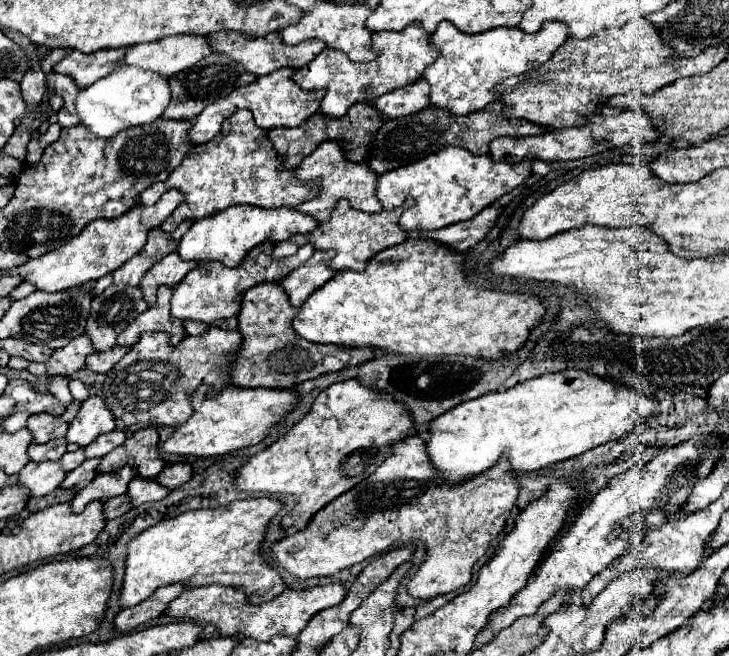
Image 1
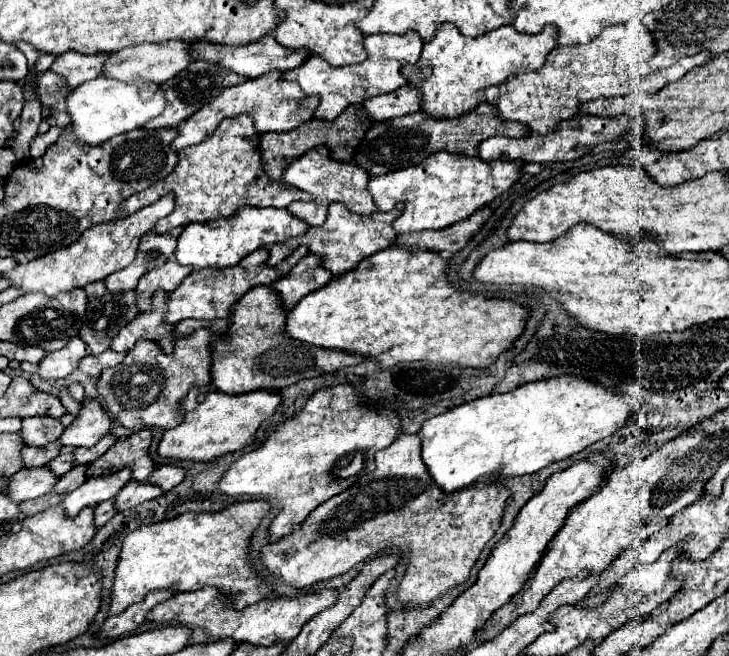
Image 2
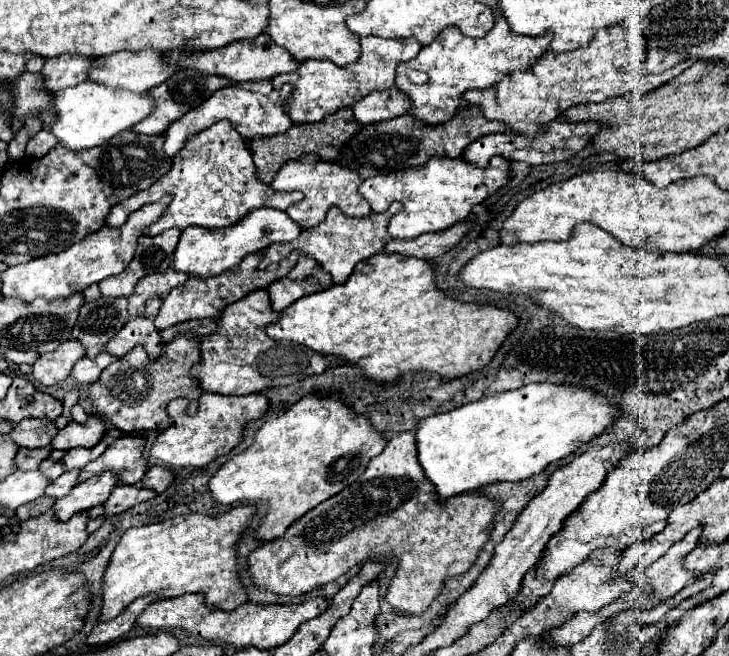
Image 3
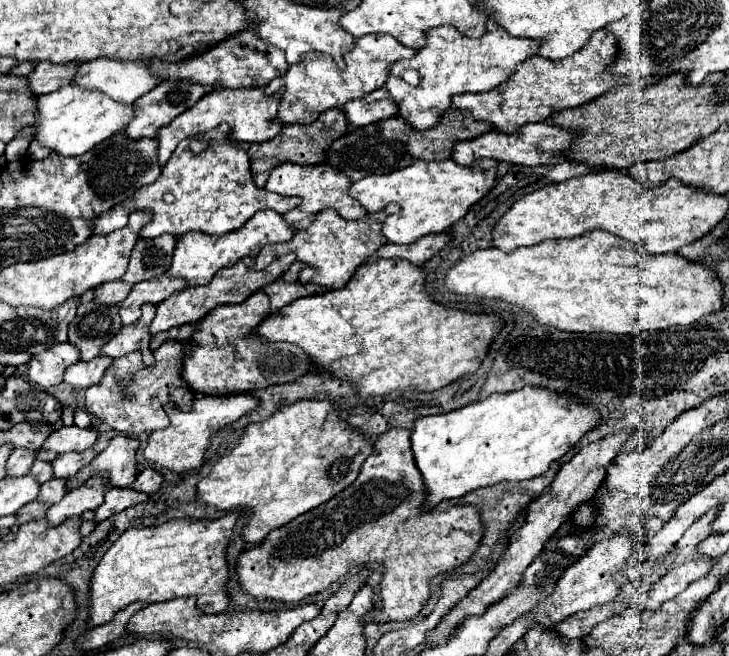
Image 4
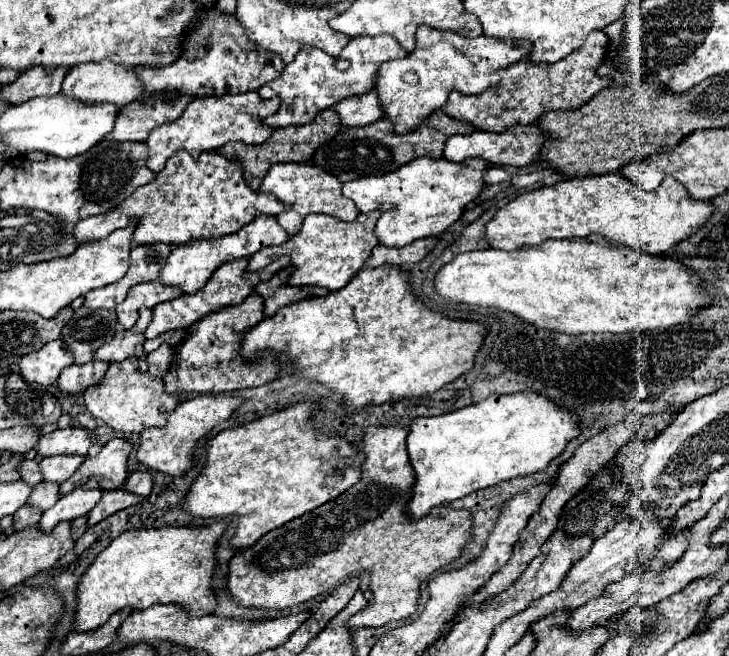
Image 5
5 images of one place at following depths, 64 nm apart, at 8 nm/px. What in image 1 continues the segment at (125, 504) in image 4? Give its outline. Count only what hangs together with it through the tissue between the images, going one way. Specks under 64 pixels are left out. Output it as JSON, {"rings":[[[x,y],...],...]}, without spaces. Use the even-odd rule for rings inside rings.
{"rings":[[[136,476],[130,484],[128,484],[128,496],[130,496],[130,504],[132,506],[140,506],[144,502],[156,502],[162,500],[170,490],[160,486],[156,480],[150,478],[140,478]]]}

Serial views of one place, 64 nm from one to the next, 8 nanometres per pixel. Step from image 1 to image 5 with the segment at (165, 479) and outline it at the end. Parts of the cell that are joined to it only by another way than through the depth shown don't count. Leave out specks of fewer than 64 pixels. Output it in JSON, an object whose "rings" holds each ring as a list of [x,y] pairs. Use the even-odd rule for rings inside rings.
{"rings":[[[132,472],[124,490],[140,496],[148,496],[152,492],[152,486],[154,486],[154,478],[150,472]]]}

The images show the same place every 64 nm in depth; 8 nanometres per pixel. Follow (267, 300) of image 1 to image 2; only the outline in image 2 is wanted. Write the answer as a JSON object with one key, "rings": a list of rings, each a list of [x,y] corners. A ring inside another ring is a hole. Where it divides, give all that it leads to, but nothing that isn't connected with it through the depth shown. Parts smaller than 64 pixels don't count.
{"rings":[[[256,286],[236,302],[226,338],[216,342],[212,348],[212,378],[216,390],[222,390],[226,394],[242,394],[262,388],[278,392],[300,380],[316,378],[326,372],[334,372],[362,362],[362,356],[356,354],[316,348],[288,338],[284,332],[286,314],[288,310],[284,308],[280,296],[272,286]]]}

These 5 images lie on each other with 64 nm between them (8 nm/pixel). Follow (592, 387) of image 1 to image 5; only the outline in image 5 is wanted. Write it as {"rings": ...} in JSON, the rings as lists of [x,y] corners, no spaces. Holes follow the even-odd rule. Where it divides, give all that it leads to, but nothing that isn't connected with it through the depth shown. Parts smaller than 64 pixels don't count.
{"rings":[[[516,392],[506,396],[488,396],[478,404],[470,404],[466,408],[432,416],[432,418],[414,418],[408,436],[408,454],[416,472],[414,496],[408,502],[410,518],[418,520],[426,516],[434,506],[454,502],[470,492],[480,488],[488,488],[500,484],[504,480],[512,480],[518,476],[528,476],[536,472],[544,472],[550,460],[560,456],[568,444],[568,440],[580,434],[580,418],[578,414],[556,408],[552,400],[540,396],[536,392]]]}

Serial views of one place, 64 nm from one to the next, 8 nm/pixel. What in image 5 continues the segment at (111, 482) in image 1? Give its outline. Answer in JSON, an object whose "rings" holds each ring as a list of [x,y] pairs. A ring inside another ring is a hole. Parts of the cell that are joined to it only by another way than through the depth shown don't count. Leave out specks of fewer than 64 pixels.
{"rings":[[[76,488],[70,494],[62,496],[50,510],[44,512],[42,520],[40,520],[40,528],[44,532],[52,532],[52,528],[62,522],[62,520],[74,520],[78,516],[88,514],[102,498],[102,490],[100,488]]]}

